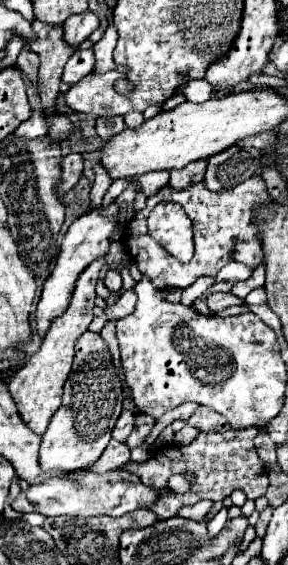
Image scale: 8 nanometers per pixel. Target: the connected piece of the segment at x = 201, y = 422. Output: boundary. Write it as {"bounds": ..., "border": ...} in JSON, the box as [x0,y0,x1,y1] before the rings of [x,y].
{"bounds":[188,407,230,431],"border":[[[198,407],[192,413],[192,417],[188,419],[188,423],[200,431],[226,431],[226,429],[230,429],[226,419],[208,407]]]}

